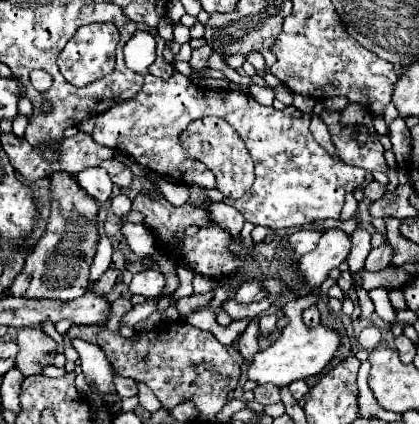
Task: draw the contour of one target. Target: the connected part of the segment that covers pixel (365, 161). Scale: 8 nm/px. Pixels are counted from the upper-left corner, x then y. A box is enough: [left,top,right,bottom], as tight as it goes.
[321,112,387,172]

